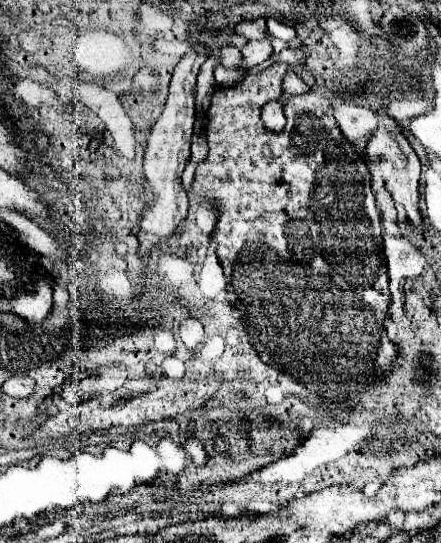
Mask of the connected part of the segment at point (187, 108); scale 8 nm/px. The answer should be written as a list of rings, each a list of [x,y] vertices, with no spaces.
[[[190,50],[180,64],[174,70],[172,82],[170,82],[170,92],[162,110],[162,116],[158,118],[156,126],[150,132],[148,138],[148,148],[144,154],[144,176],[148,186],[152,188],[156,200],[154,204],[144,212],[144,218],[140,222],[140,254],[144,256],[144,260],[148,258],[150,250],[154,244],[168,240],[168,236],[174,232],[174,228],[186,218],[188,212],[188,196],[182,188],[182,172],[184,166],[190,158],[190,136],[192,136],[192,126],[196,120],[196,112],[194,112],[194,88],[196,88],[196,76],[198,70],[202,66],[202,62],[206,60],[204,54],[196,54],[194,50]]]

